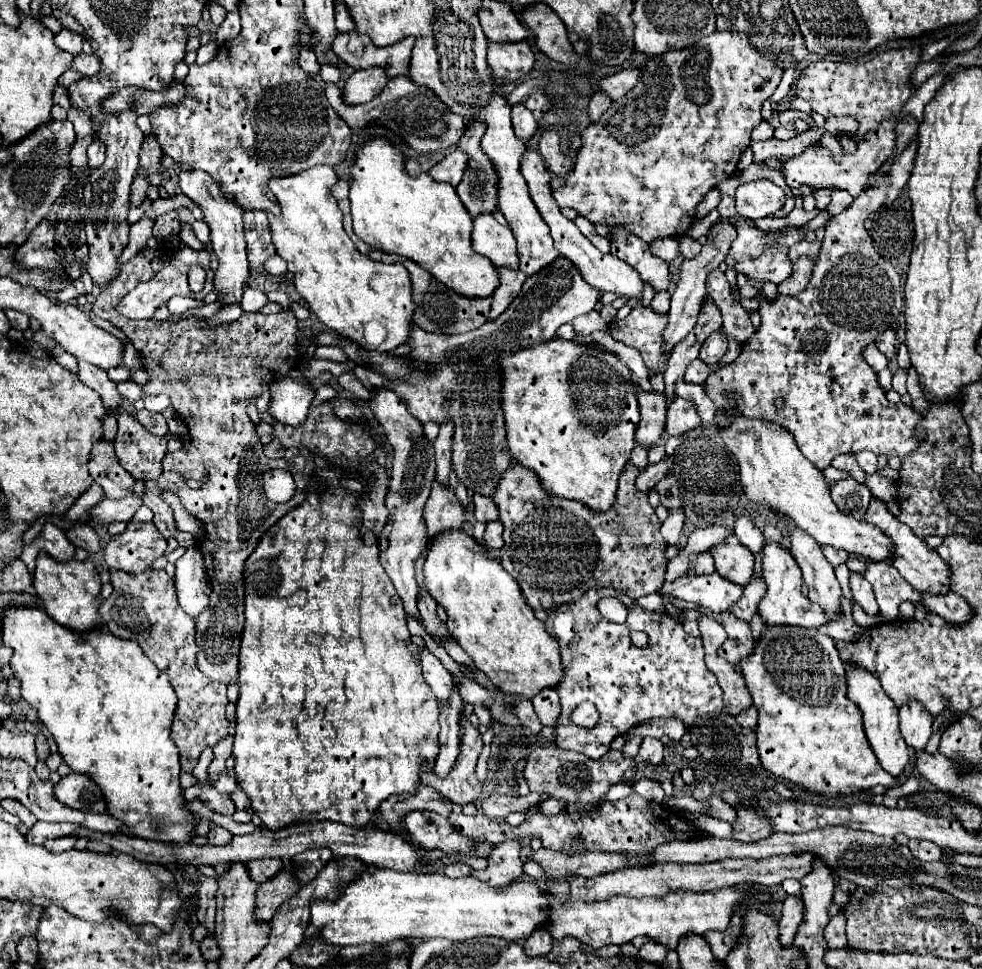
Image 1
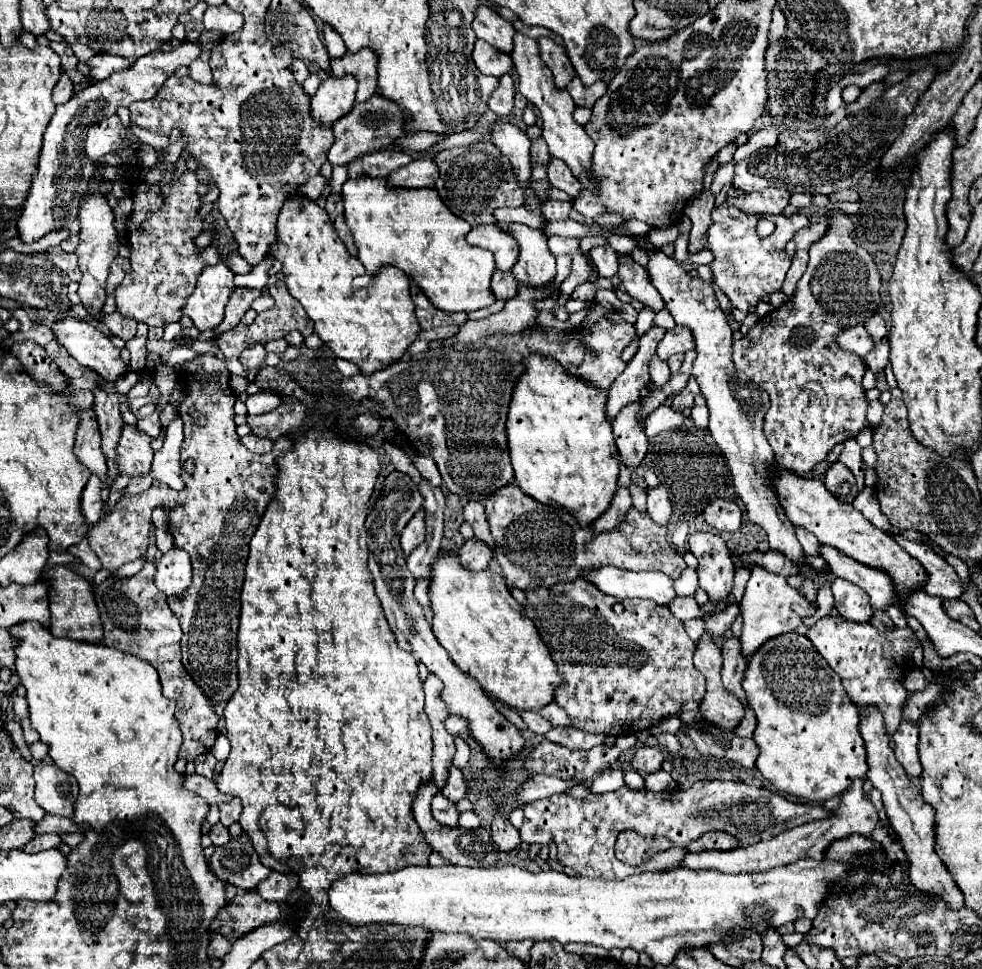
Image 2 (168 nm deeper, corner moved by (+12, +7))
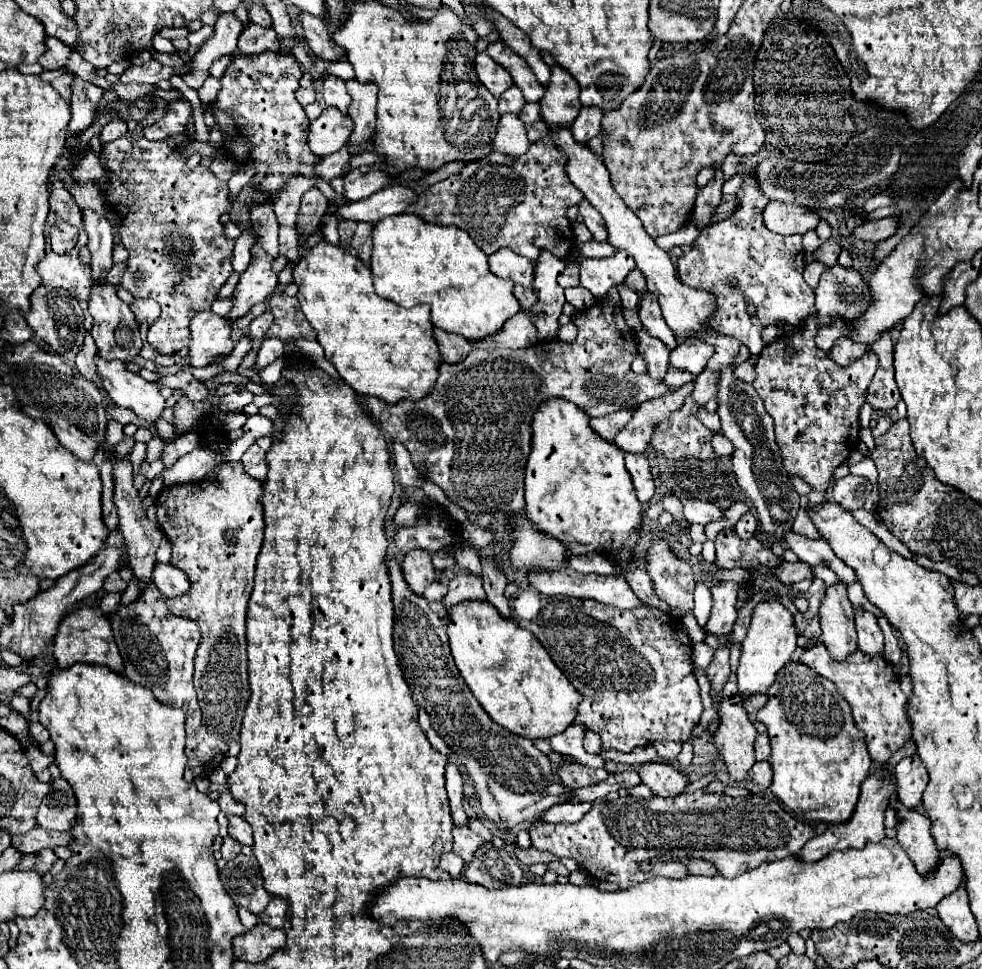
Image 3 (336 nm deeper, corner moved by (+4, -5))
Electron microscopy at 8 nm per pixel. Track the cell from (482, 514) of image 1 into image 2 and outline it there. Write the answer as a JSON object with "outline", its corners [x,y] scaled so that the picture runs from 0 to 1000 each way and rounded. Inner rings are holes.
{"outline":[[[478,517],[478,519],[474,521],[471,531],[474,531],[474,538],[482,544],[484,556],[490,558],[490,560],[494,560],[494,562],[502,569],[504,560],[502,560],[500,548],[498,548],[496,536],[494,536],[494,523],[492,523],[492,519],[490,519],[490,517]]]}

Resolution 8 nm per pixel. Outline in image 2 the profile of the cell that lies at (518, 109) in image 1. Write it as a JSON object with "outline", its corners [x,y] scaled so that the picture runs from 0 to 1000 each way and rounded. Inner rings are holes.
{"outline":[[[512,77],[508,82],[508,90],[500,96],[498,112],[504,115],[508,121],[516,121],[522,117],[522,98],[524,98],[524,86],[520,77]]]}

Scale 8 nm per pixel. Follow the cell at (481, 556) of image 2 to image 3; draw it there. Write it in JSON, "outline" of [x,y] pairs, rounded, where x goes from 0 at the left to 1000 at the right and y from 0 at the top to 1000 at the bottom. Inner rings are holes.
{"outline":[[[467,591],[457,600],[457,612],[451,618],[451,624],[457,628],[459,624],[465,624],[469,620],[478,620],[478,618],[494,618],[494,610],[492,610],[492,600],[488,593],[482,591]]]}

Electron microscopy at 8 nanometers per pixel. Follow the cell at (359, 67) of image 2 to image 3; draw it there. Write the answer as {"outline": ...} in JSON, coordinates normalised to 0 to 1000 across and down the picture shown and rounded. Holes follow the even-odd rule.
{"outline":[[[364,82],[353,84],[353,94],[357,98],[355,121],[362,125],[359,137],[355,141],[355,156],[368,158],[374,154],[376,143],[382,137],[382,108],[384,108],[384,88],[382,86],[368,86]]]}

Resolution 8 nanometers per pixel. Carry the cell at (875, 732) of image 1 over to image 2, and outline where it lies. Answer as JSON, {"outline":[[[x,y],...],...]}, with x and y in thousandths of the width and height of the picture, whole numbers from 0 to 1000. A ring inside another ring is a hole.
{"outline":[[[881,734],[881,740],[877,742],[875,752],[883,773],[883,787],[885,787],[883,806],[887,806],[887,810],[897,816],[903,849],[909,856],[909,860],[915,864],[918,876],[924,880],[924,889],[928,891],[928,897],[926,897],[928,911],[936,920],[958,926],[964,932],[964,936],[970,940],[981,938],[983,932],[981,932],[979,917],[973,913],[964,895],[952,880],[952,845],[950,845],[952,837],[938,825],[938,816],[930,812],[922,794],[913,787],[909,773],[905,771],[905,761],[901,759],[901,752],[897,748],[897,738],[893,738],[893,734]]]}

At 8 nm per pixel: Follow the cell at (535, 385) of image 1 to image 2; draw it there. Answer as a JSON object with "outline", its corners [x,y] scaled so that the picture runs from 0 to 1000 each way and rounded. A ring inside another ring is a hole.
{"outline":[[[543,366],[543,370],[535,370],[535,391],[531,391],[531,395],[526,395],[526,404],[522,406],[522,416],[518,418],[516,449],[518,449],[518,465],[520,465],[518,470],[520,470],[522,484],[524,484],[524,501],[535,511],[543,513],[545,517],[549,517],[553,521],[561,521],[561,523],[579,527],[592,544],[600,544],[606,536],[610,536],[620,525],[624,511],[628,507],[632,476],[628,474],[628,461],[626,461],[626,453],[622,447],[622,439],[616,432],[616,412],[618,412],[618,404],[604,404],[604,399],[596,399],[596,395],[588,395],[588,391],[579,391],[579,387],[575,387],[575,383],[571,383],[571,379],[563,379],[563,375],[559,375],[559,370],[547,370],[547,366]]]}

